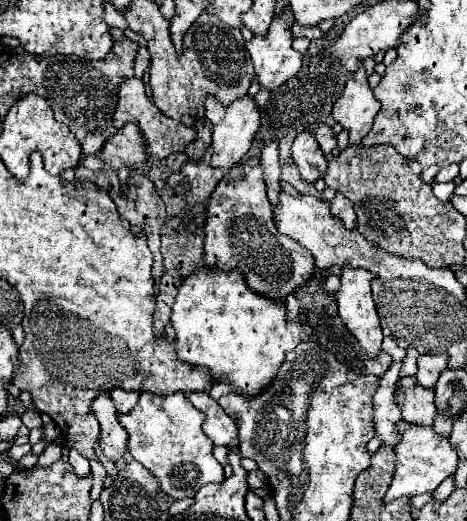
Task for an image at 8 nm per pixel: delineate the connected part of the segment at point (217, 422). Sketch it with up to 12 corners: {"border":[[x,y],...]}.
{"border":[[208,392],[186,398],[206,414],[204,432],[216,446],[236,440],[236,424]]}

